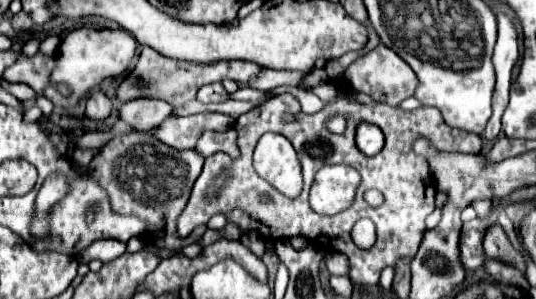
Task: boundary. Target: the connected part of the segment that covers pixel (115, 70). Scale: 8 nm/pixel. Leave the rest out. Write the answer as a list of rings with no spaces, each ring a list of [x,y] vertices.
[[[77,28],[66,34],[65,40],[59,44],[57,52],[57,66],[53,70],[53,84],[69,86],[69,96],[63,96],[57,88],[49,88],[45,96],[55,106],[75,106],[89,88],[101,84],[107,76],[119,76],[125,72],[135,56],[137,42],[125,30],[93,30],[93,28]]]

